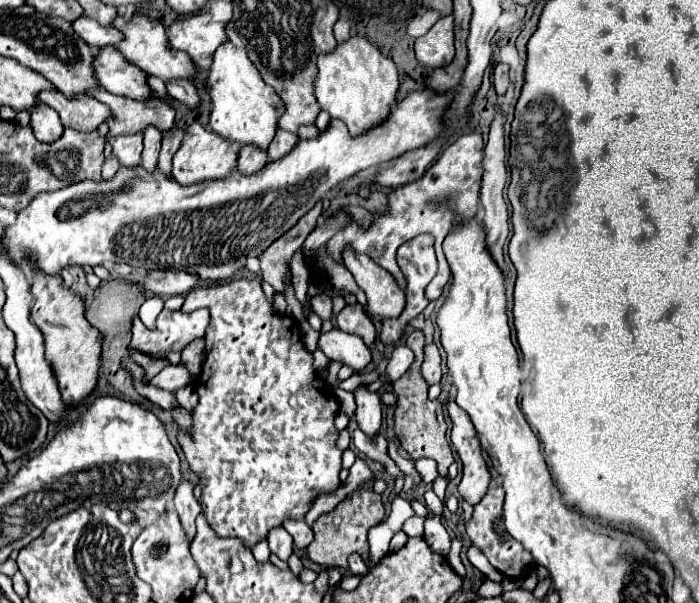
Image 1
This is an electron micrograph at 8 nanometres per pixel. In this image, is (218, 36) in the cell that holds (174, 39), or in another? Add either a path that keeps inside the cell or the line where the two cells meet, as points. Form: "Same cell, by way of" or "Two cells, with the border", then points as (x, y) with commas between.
Same cell, by way of (180, 40), (194, 33)

